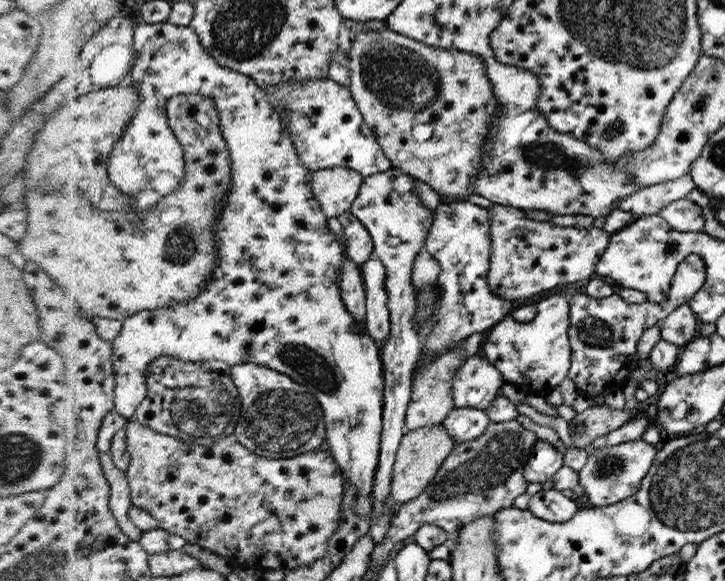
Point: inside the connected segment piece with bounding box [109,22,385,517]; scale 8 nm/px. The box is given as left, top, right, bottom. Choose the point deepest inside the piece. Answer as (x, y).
(274, 299)

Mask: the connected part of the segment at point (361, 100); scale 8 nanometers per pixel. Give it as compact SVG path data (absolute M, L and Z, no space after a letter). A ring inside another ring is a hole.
M385 27L380 32L359 32L345 63L350 74L348 88L391 166L430 185L445 200L467 198L473 194L474 183L485 158L483 150L491 132L488 123L494 121L494 114L498 117L500 111L499 100L486 76L484 62L474 54L458 49L434 48ZM418 124L430 124L433 127L431 139L425 142L414 139L412 128Z

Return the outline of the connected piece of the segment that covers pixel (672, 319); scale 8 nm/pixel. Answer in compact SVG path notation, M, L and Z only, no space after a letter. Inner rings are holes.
M688 303L678 305L662 319L661 339L683 348L698 336L701 323Z

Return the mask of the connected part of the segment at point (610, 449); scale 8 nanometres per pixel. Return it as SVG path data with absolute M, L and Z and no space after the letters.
M642 440L624 442L616 446L602 446L598 450L588 448L588 460L578 472L581 485L585 488L583 501L592 507L604 507L616 504L631 497L641 485L648 469L656 458L658 449L655 445Z

